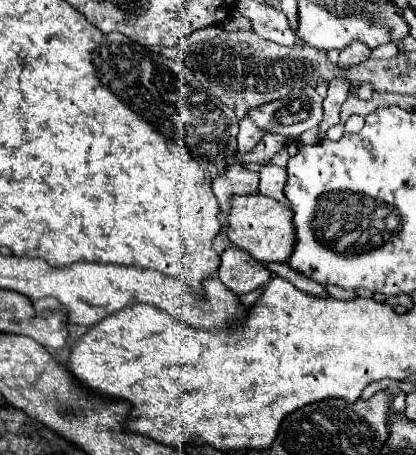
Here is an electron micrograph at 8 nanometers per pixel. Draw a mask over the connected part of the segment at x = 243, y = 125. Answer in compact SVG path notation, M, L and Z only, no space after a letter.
M243 117L243 119L239 121L239 135L237 135L239 147L237 147L237 151L239 151L239 153L251 151L251 149L259 143L259 139L261 139L263 135L265 135L265 131L259 131L259 127L255 127L255 123L251 123L251 119Z

